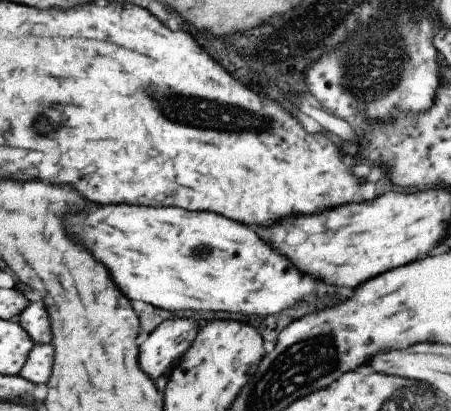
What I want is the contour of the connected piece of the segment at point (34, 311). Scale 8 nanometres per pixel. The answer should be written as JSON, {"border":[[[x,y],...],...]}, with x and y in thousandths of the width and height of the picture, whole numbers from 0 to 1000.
{"border":[[[91,732],[69,737],[62,747],[51,752],[47,766],[35,779],[64,822],[82,835],[113,835],[113,786],[109,786],[109,766],[104,752]]]}

